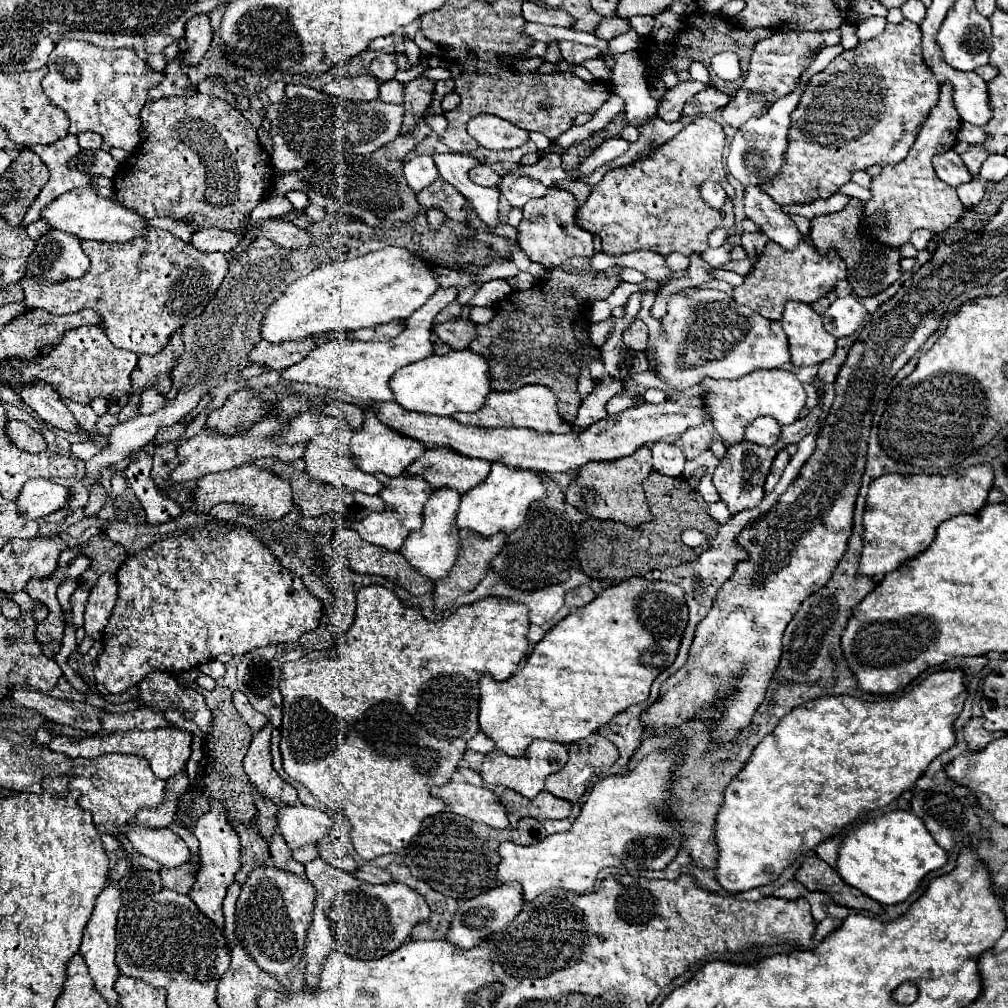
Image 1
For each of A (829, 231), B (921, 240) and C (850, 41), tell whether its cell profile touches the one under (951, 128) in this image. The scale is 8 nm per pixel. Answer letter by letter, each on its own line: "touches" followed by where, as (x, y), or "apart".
A: touches (887, 245)
B: touches (919, 228)
C: apart

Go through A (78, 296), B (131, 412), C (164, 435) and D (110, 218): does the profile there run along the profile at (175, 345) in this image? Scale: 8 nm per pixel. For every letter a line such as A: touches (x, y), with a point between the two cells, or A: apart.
A: touches (162, 349)
B: touches (130, 397)
C: apart
D: apart

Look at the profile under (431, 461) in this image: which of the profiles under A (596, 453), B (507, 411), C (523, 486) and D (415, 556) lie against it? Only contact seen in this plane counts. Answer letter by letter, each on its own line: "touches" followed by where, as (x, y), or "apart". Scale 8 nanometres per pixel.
A: touches (460, 453)
B: apart
C: touches (480, 483)
D: touches (448, 488)

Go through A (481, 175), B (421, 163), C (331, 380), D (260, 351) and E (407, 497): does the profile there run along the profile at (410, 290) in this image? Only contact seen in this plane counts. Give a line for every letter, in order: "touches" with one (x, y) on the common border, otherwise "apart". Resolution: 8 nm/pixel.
A: apart
B: apart
C: touches (423, 304)
D: touches (283, 341)
E: apart

